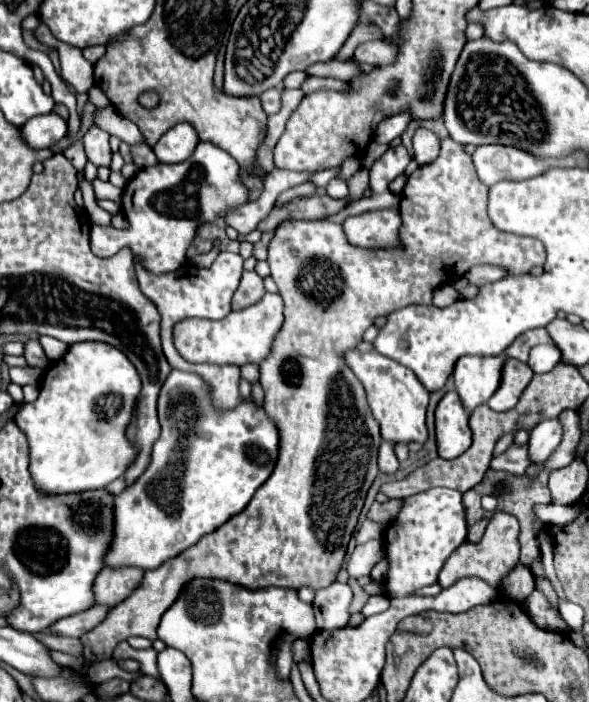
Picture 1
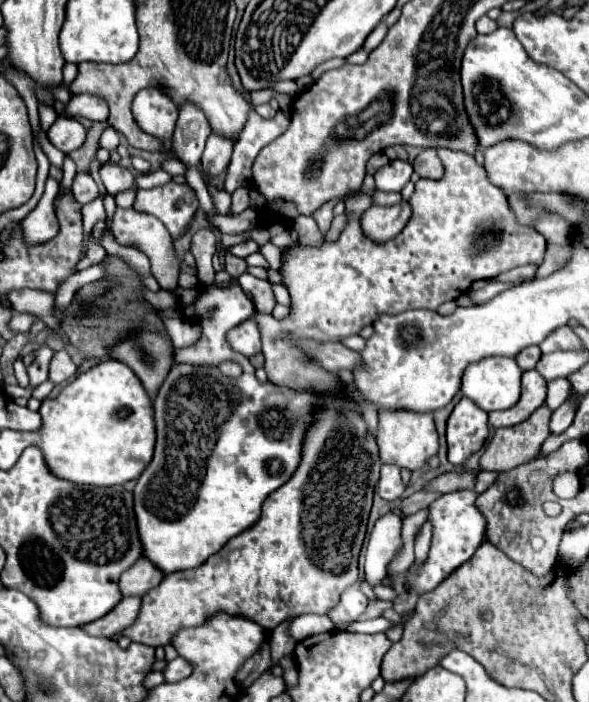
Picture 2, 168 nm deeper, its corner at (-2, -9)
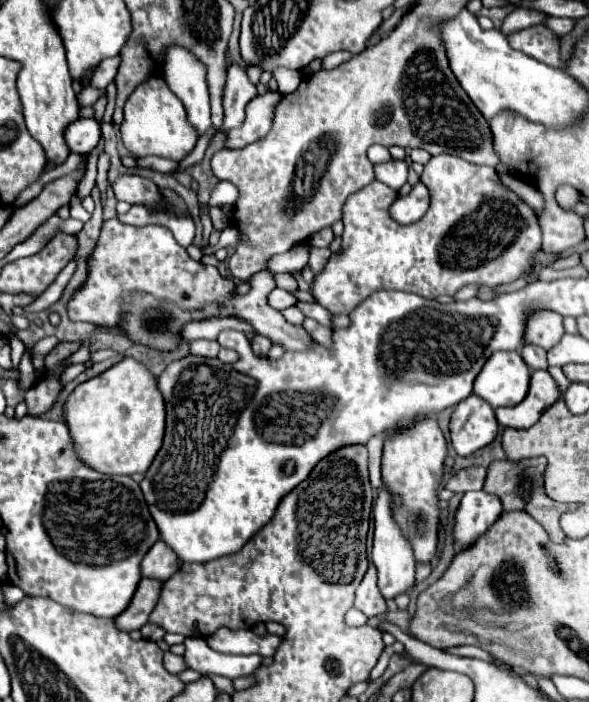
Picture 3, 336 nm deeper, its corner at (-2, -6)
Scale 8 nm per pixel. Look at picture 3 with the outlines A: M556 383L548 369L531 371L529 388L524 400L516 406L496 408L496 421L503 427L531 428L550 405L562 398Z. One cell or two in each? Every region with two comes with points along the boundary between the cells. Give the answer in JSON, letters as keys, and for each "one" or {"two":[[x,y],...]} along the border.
{"A":"one"}

